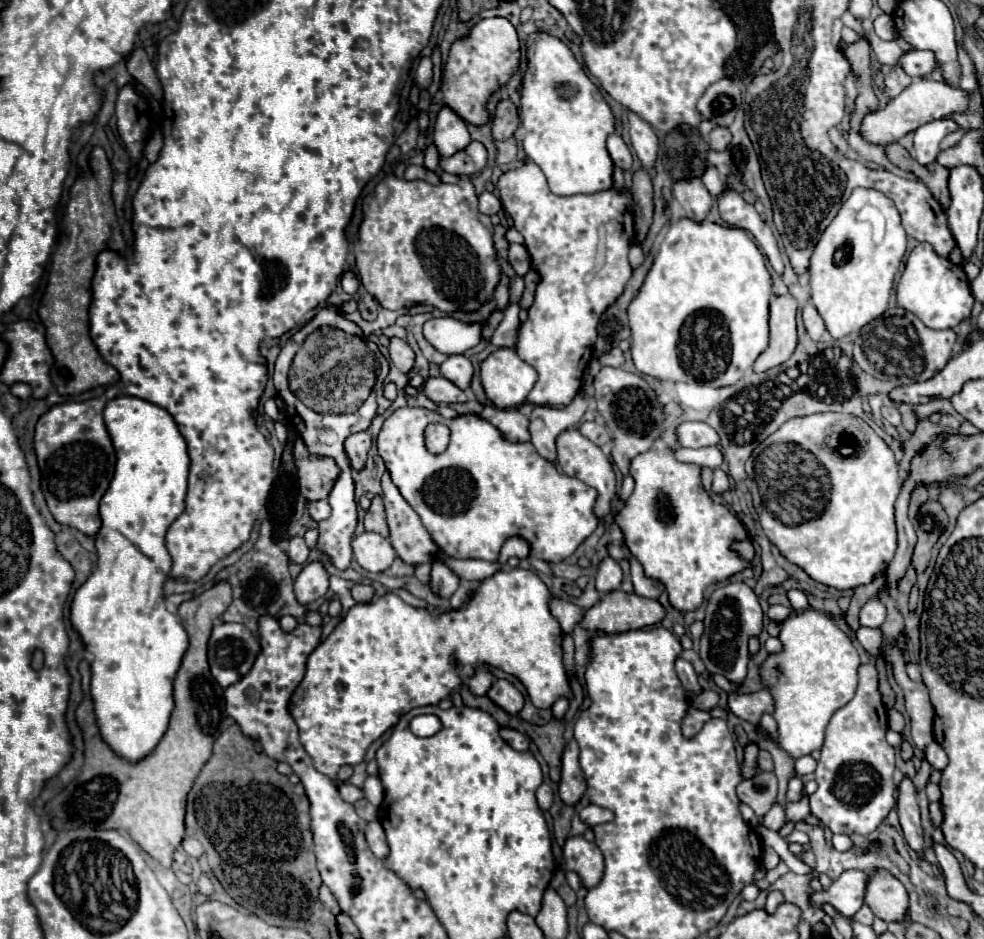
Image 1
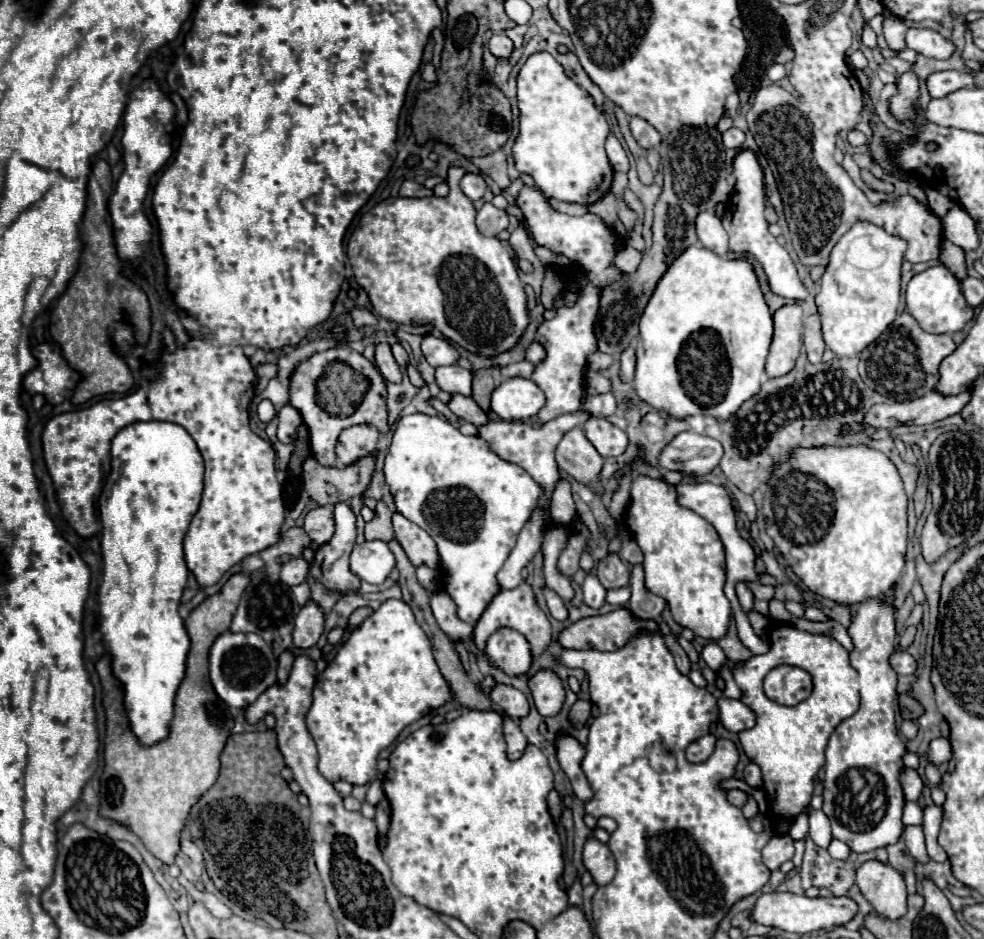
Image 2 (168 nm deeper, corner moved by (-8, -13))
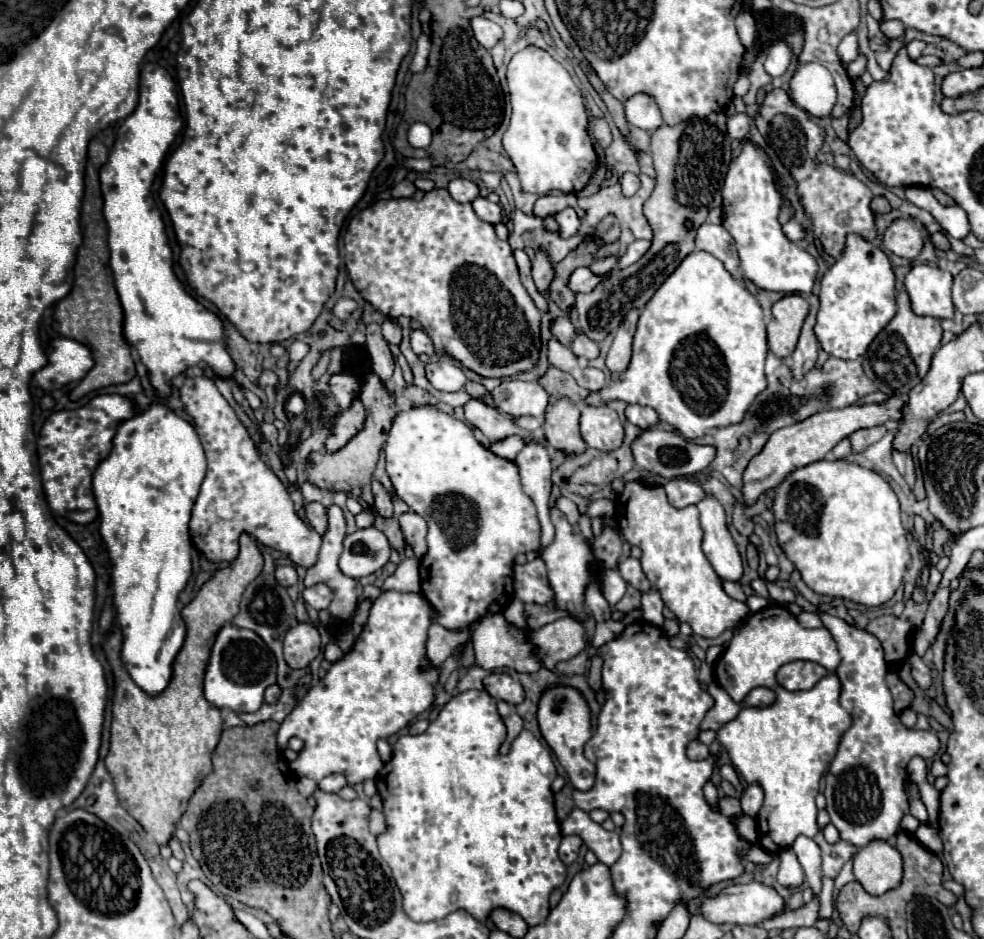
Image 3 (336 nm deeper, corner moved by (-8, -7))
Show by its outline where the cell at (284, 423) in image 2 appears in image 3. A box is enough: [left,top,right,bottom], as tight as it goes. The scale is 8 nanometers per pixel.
[288,340,310,375]

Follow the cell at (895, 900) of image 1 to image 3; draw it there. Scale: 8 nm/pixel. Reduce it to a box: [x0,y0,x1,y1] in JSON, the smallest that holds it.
[854,839,902,895]

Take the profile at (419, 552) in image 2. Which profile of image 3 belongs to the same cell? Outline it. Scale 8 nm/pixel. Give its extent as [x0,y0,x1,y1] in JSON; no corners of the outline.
[398,511,428,559]

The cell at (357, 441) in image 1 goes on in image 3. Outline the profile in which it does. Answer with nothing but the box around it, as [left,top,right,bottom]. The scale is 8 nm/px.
[324,397,366,451]

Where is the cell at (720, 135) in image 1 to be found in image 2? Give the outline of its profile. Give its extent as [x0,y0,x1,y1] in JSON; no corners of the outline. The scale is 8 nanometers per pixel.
[722,127,744,149]

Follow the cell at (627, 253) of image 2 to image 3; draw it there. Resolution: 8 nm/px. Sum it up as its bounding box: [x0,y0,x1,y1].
[590,257,618,277]

